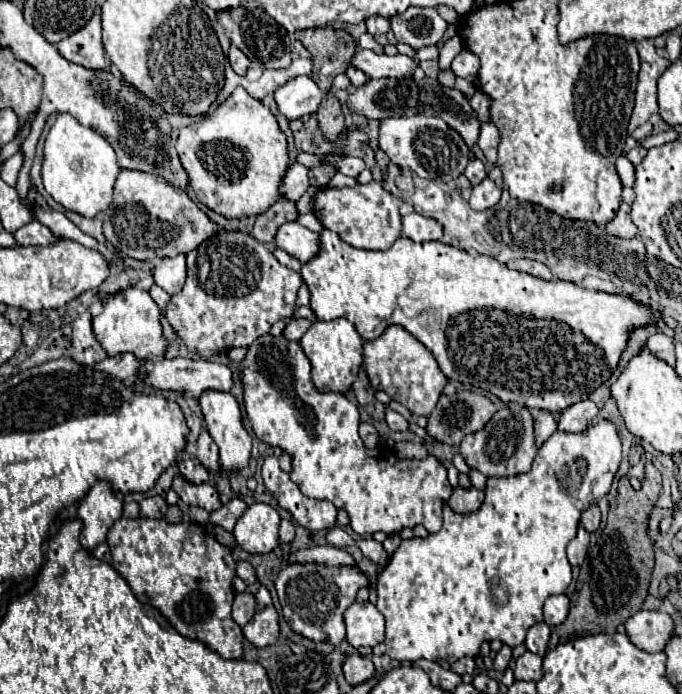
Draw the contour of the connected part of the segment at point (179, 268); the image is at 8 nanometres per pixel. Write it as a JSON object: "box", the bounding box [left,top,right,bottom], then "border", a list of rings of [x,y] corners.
{"box":[154,253,186,295],"border":[[[180,253],[176,257],[164,257],[164,259],[156,261],[154,281],[168,295],[180,293],[180,289],[184,287],[184,281],[186,281],[186,259],[184,259],[184,255]]]}

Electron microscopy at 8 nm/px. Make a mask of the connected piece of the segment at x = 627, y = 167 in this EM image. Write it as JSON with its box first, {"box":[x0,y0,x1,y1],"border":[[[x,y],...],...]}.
{"box":[616,155,634,187],"border":[[[624,155],[618,157],[618,161],[616,161],[616,171],[618,171],[618,175],[620,175],[622,187],[632,187],[632,185],[634,185],[634,165],[632,165]]]}

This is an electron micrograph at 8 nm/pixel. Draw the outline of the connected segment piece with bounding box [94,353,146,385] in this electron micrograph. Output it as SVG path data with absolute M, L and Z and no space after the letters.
M120 353L120 355L114 355L114 357L106 357L94 369L100 369L100 371L112 375L112 377L118 377L126 385L132 385L144 363L146 361L138 359L134 353Z

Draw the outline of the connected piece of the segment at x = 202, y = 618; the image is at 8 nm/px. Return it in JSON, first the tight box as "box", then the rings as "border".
{"box":[106,517,242,659],"border":[[[122,517],[108,531],[106,543],[112,553],[112,567],[128,581],[140,603],[158,609],[182,637],[204,643],[222,659],[242,657],[242,629],[230,617],[236,563],[230,549],[220,545],[206,527]]]}

